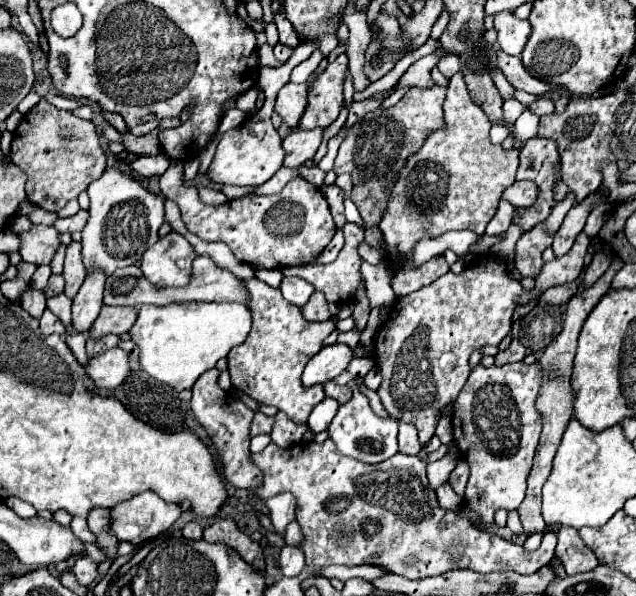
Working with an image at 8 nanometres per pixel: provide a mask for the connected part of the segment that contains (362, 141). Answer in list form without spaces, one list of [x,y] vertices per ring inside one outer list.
[[[437,84],[429,90],[411,88],[393,108],[379,108],[375,112],[369,112],[347,130],[335,158],[333,172],[351,176],[351,200],[363,216],[366,228],[379,224],[389,200],[389,190],[393,188],[393,182],[397,182],[397,174],[401,172],[401,166],[405,166],[405,158],[409,158],[409,154],[415,154],[431,132],[445,128],[445,92],[447,88]]]

